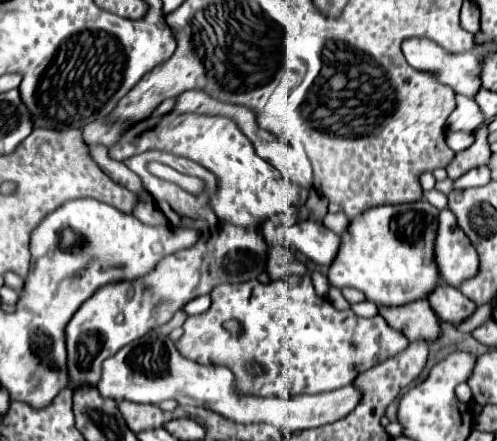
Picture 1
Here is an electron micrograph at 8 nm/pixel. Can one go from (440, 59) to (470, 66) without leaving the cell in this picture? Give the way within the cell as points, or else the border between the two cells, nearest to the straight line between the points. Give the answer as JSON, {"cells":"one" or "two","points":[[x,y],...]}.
{"cells":"one","points":[[453,65]]}

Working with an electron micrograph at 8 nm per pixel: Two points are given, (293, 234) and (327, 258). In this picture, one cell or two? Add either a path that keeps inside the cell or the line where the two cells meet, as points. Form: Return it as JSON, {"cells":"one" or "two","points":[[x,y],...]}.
{"cells":"one","points":[[311,247]]}

